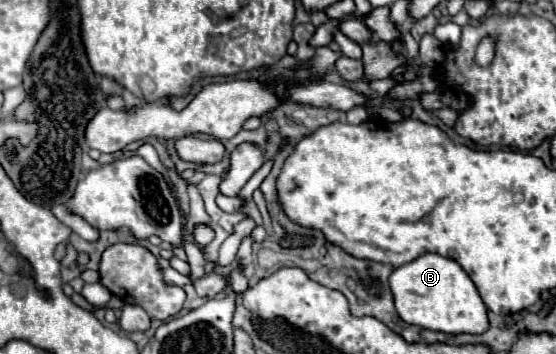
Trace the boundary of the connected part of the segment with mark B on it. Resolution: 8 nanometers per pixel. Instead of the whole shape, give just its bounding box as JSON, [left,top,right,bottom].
[389,252,489,334]

